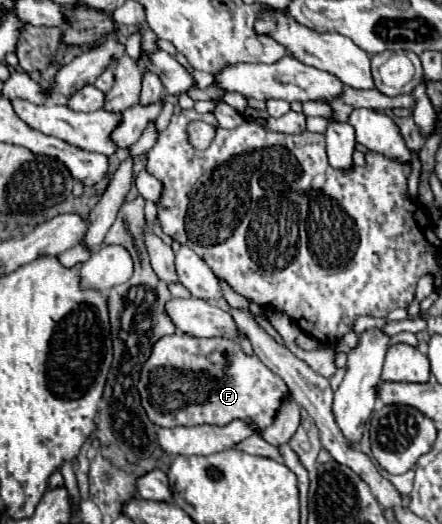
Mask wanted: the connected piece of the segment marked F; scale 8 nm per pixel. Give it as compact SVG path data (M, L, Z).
M191 334L163 336L153 344L151 356L141 368L137 390L149 420L157 426L227 426L233 420L243 420L259 434L275 422L279 406L289 396L289 386L283 378L273 374L257 354L245 354L239 342L231 338L197 338Z

